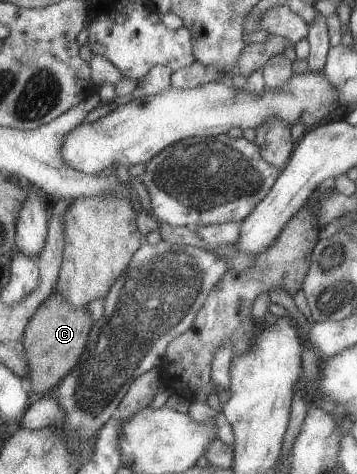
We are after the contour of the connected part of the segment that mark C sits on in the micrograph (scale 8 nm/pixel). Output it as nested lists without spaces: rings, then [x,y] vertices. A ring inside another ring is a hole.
[[[58,293],[51,295],[34,311],[22,333],[22,347],[26,355],[25,382],[34,394],[48,396],[53,388],[80,361],[93,321],[86,308],[72,308]]]

